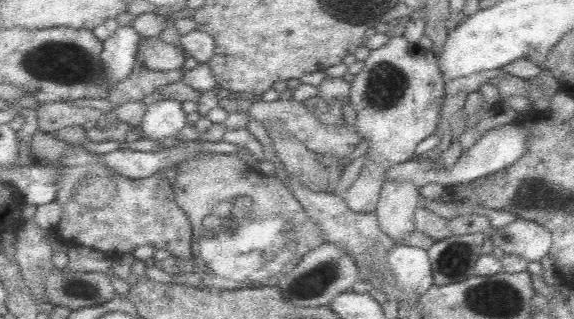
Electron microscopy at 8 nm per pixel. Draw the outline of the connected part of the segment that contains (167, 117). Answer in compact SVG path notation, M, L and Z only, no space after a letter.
M163 99L147 106L139 126L144 138L168 144L176 142L177 136L187 125L186 115L180 101Z

